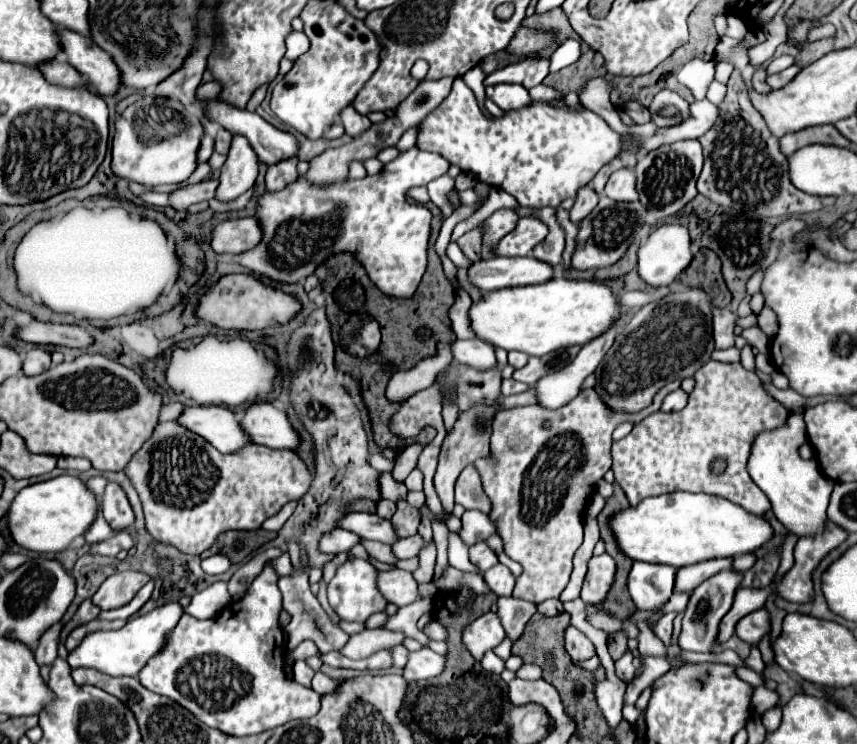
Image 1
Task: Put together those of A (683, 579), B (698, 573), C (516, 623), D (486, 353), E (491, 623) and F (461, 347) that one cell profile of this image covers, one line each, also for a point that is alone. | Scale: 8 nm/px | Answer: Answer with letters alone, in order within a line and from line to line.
A B
C
D F
E

